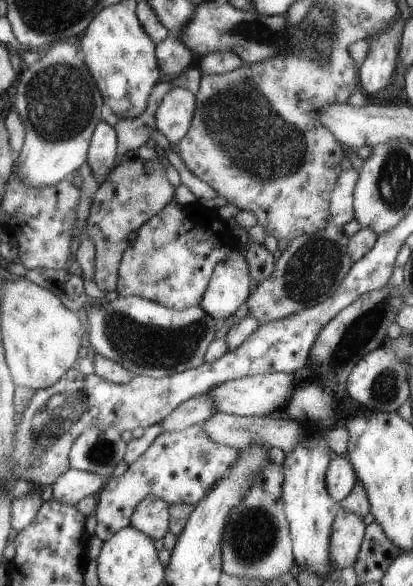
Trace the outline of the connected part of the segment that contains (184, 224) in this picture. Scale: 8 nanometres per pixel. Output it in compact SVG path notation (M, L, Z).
M172 199L172 203L168 203L159 214L135 232L136 238L130 241L123 254L122 265L119 266L117 293L120 296L138 296L164 304L174 311L198 305L203 301L209 286L212 269L222 263L234 249L243 251L247 256L254 283L262 283L275 273L274 257L268 253L264 244L249 240L244 246L241 245L234 233L226 231L226 225L220 219L210 219L210 215L196 219L194 205L180 205L176 199Z

